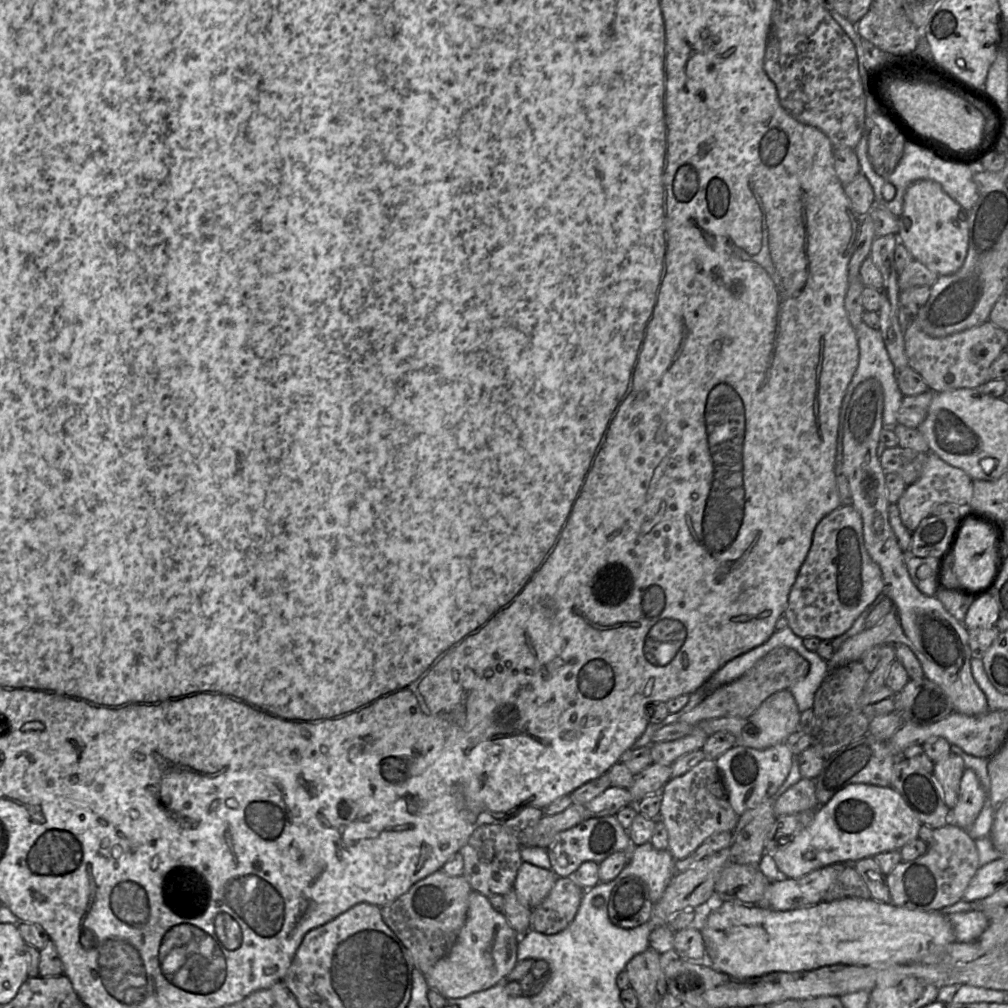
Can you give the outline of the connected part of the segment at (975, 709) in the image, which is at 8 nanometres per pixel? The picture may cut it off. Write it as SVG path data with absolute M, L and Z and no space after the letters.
M866 379L855 388L844 421L842 468L849 483L851 505L862 518L865 548L881 569L884 583L882 593L892 601L892 607L879 624L842 643L828 661L829 672L860 661L873 647L904 644L919 660L925 677L939 685L947 694L955 712L966 715L984 714L990 709L984 692L971 672L969 630L944 608L936 596L927 596L914 585L906 567L906 553L900 548L889 522L890 502L885 483L886 472L877 455L880 432L884 427L883 407L883 389L877 379Z

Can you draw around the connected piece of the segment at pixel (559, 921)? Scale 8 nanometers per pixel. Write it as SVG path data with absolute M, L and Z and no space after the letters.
M557 877L546 898L531 911L531 928L545 935L564 930L574 919L584 890L570 877Z

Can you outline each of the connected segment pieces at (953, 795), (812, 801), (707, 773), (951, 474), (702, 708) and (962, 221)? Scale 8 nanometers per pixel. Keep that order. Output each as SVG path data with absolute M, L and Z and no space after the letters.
M953 752L934 764L932 774L938 781L944 802L950 809L957 803L960 782L965 769L963 759Z
M802 778L775 801L774 814L778 818L808 809L818 809L820 806L816 797L815 779Z
M704 759L685 774L671 778L662 788L659 818L668 832L668 851L675 860L693 853L708 837L734 831L739 817L733 810L722 774L714 759Z
M928 451L925 467L920 477L905 488L904 493L897 502L900 518L904 526L913 533L922 520L931 515L931 511L939 504L954 504L959 507L965 507L969 504L972 497L973 480L960 468L954 467L943 461L936 453Z
M788 647L774 648L741 677L716 689L691 711L683 714L676 722L694 725L703 720L722 717L747 719L765 699L781 690L789 689L791 685L804 678L809 669L809 662L794 649Z
M932 180L912 183L905 192L903 211L899 216L899 240L915 260L923 263L939 276L956 273L964 264L969 247L969 212L952 199L942 186Z

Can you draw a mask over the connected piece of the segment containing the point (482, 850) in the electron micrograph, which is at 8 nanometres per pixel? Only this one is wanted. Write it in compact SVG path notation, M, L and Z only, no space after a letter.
M504 823L486 824L477 828L467 843L459 851L464 860L463 876L473 891L490 898L494 895L505 895L514 889L518 869L523 863L521 847Z

